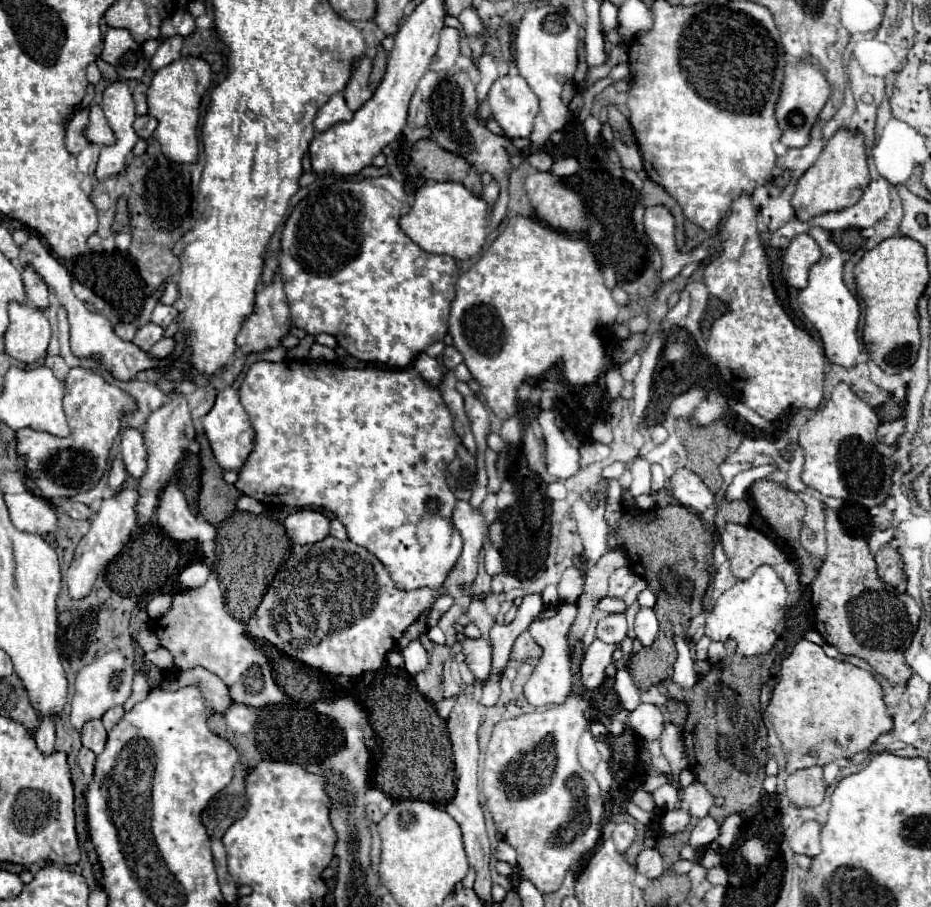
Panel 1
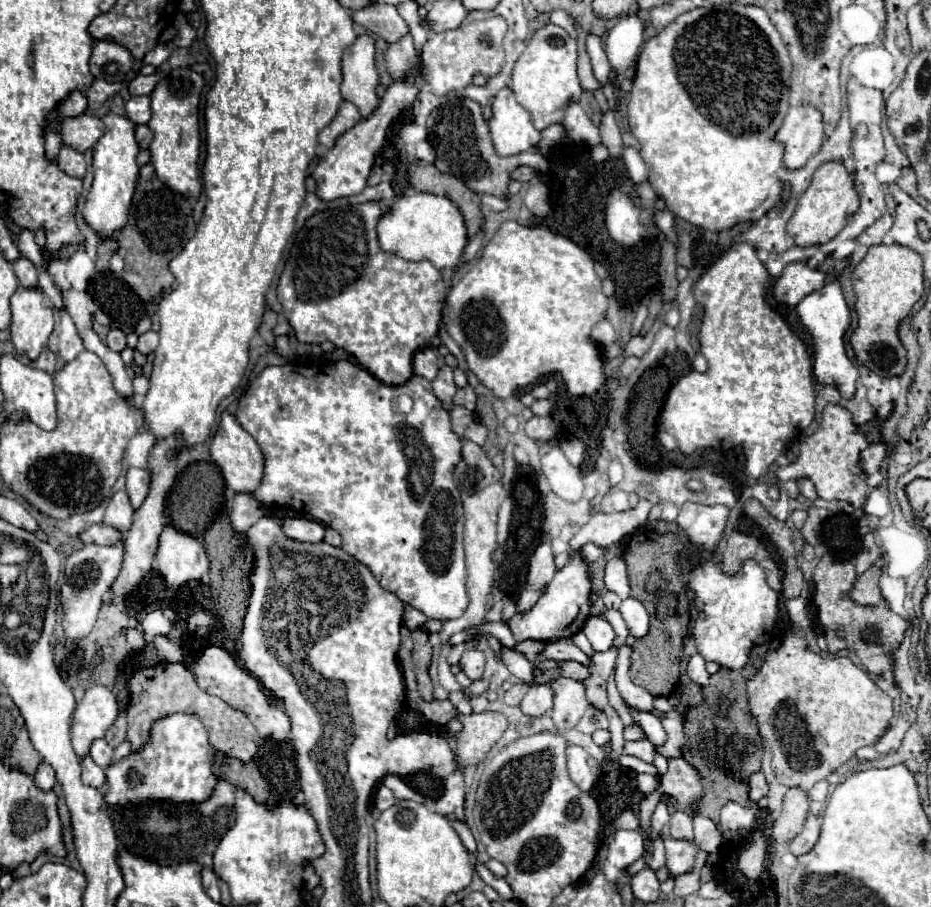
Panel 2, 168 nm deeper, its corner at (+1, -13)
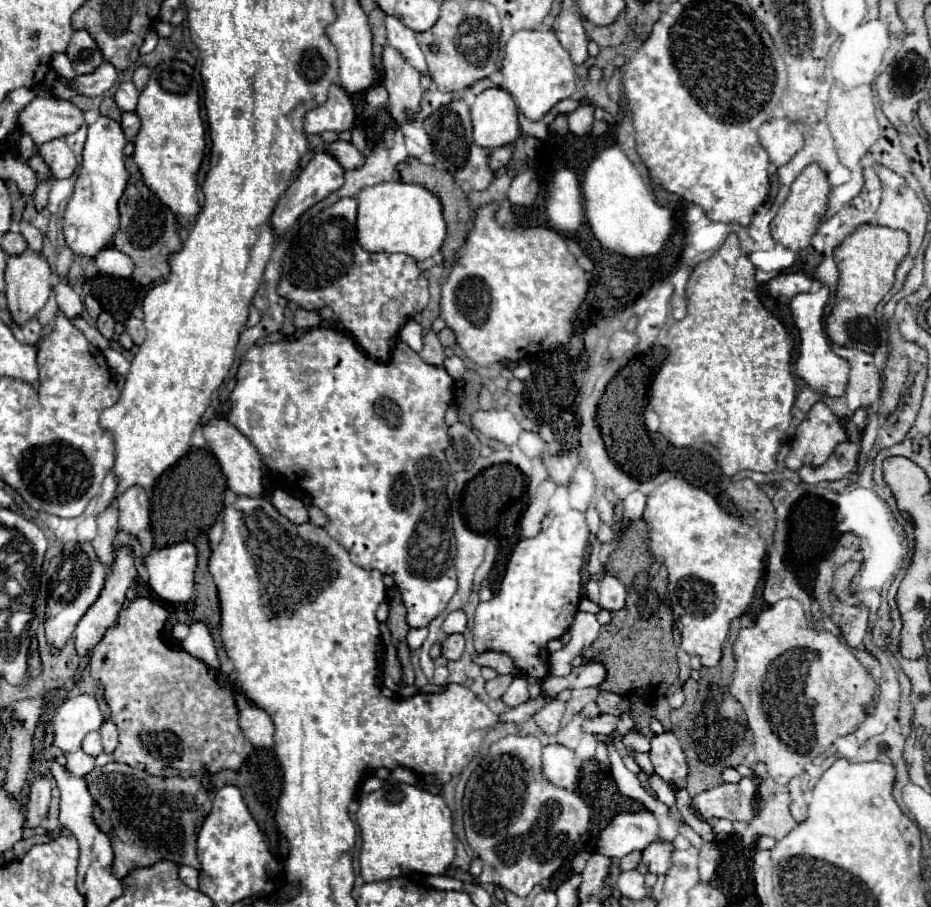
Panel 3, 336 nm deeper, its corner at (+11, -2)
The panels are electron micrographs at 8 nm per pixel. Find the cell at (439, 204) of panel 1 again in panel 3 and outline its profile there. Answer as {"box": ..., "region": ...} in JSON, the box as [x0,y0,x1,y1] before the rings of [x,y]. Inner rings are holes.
{"box":[357,183,445,261],"region":[[[379,183],[365,187],[359,195],[357,241],[367,251],[405,253],[417,261],[433,257],[445,241],[445,219],[439,197],[415,183]]]}

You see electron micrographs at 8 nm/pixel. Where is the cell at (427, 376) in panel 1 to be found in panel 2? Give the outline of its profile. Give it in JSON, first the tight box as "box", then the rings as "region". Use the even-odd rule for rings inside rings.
{"box":[413,346,439,380],"region":[[[427,346],[423,350],[419,350],[415,356],[413,356],[413,372],[417,376],[423,376],[427,380],[433,380],[439,372],[439,366],[437,366],[437,352]]]}

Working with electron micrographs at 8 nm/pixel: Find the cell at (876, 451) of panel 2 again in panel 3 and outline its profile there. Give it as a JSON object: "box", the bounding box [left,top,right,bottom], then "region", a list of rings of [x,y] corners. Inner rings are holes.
{"box":[799,441,859,485],"region":[[[845,441],[841,443],[835,453],[829,457],[829,461],[819,467],[801,467],[799,469],[799,477],[803,483],[815,485],[819,481],[837,481],[837,479],[845,479],[849,473],[853,473],[857,469],[857,455],[859,455],[859,445]]]}

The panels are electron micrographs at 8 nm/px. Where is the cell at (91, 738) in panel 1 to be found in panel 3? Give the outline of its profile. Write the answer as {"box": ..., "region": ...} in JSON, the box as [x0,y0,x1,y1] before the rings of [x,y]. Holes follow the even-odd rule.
{"box":[83,733,103,757],"region":[[[89,733],[89,735],[83,739],[83,751],[85,751],[87,755],[93,755],[93,757],[97,757],[97,755],[103,751],[99,733]]]}

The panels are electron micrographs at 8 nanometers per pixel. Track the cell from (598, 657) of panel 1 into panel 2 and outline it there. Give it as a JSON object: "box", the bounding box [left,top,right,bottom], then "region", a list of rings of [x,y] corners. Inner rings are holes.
{"box":[549,678,589,732],"region":[[[557,678],[549,682],[555,698],[553,698],[553,724],[559,732],[571,730],[585,710],[589,708],[589,702],[585,698],[585,686],[579,680],[571,678]]]}

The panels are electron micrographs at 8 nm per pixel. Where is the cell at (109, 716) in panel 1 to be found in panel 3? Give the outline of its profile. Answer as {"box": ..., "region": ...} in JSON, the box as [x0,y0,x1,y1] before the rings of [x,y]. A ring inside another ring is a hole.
{"box":[99,719,117,753],"region":[[[107,719],[101,725],[99,733],[101,733],[101,739],[103,739],[103,747],[105,747],[103,751],[105,753],[113,753],[113,749],[117,747],[117,727],[115,727],[115,723],[111,719]]]}

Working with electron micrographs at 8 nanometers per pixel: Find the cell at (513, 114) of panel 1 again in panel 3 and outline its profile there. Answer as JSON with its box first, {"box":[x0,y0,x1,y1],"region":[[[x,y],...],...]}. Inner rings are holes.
{"box":[471,87,519,147],"region":[[[501,87],[485,89],[471,105],[473,139],[479,147],[509,145],[519,135],[519,107],[513,95]]]}

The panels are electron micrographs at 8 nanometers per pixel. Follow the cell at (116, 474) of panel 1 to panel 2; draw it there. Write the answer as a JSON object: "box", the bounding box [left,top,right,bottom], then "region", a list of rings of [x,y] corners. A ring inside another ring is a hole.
{"box":[103,490,133,532],"region":[[[119,490],[111,496],[109,504],[107,504],[107,512],[103,518],[103,524],[117,528],[119,532],[127,532],[133,524],[133,508],[129,504],[129,496],[127,492]]]}

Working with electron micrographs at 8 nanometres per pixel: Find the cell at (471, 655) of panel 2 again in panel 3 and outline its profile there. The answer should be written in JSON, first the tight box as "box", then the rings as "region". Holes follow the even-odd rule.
{"box":[443,635,465,661],"region":[[[449,635],[445,641],[443,641],[443,657],[449,659],[449,661],[457,661],[461,659],[465,651],[465,637],[463,635]]]}

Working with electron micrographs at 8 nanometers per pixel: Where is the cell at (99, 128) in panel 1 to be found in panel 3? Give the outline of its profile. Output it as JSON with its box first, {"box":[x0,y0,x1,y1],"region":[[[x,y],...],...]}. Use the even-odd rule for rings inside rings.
{"box":[19,97,83,147],"region":[[[55,97],[31,101],[19,117],[21,131],[31,135],[37,147],[51,139],[77,133],[83,123],[83,111],[77,105]]]}

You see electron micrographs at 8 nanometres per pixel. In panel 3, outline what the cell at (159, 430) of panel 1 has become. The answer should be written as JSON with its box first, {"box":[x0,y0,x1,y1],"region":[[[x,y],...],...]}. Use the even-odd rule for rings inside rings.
{"box":[75,545,137,655],"region":[[[123,545],[123,547],[115,547],[115,561],[113,565],[109,567],[109,575],[105,579],[105,585],[103,585],[103,591],[99,593],[97,601],[89,607],[89,611],[81,617],[77,629],[75,629],[75,647],[77,647],[77,653],[79,655],[89,655],[91,649],[101,641],[103,633],[115,625],[117,621],[117,613],[119,609],[123,607],[123,601],[125,601],[125,593],[127,589],[133,585],[135,577],[137,577],[137,569],[135,569],[135,553],[133,553],[133,547],[131,545]]]}

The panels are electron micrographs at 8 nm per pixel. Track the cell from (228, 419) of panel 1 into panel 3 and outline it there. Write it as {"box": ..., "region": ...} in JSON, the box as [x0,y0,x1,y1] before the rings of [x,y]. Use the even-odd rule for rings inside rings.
{"box":[203,415,263,497],"region":[[[217,415],[203,425],[203,437],[223,469],[223,475],[227,479],[227,489],[239,497],[243,495],[259,497],[263,493],[263,471],[261,471],[263,465],[251,441],[247,441],[247,437],[243,437],[243,433],[239,433],[239,429],[231,425],[225,417],[217,417]]]}

